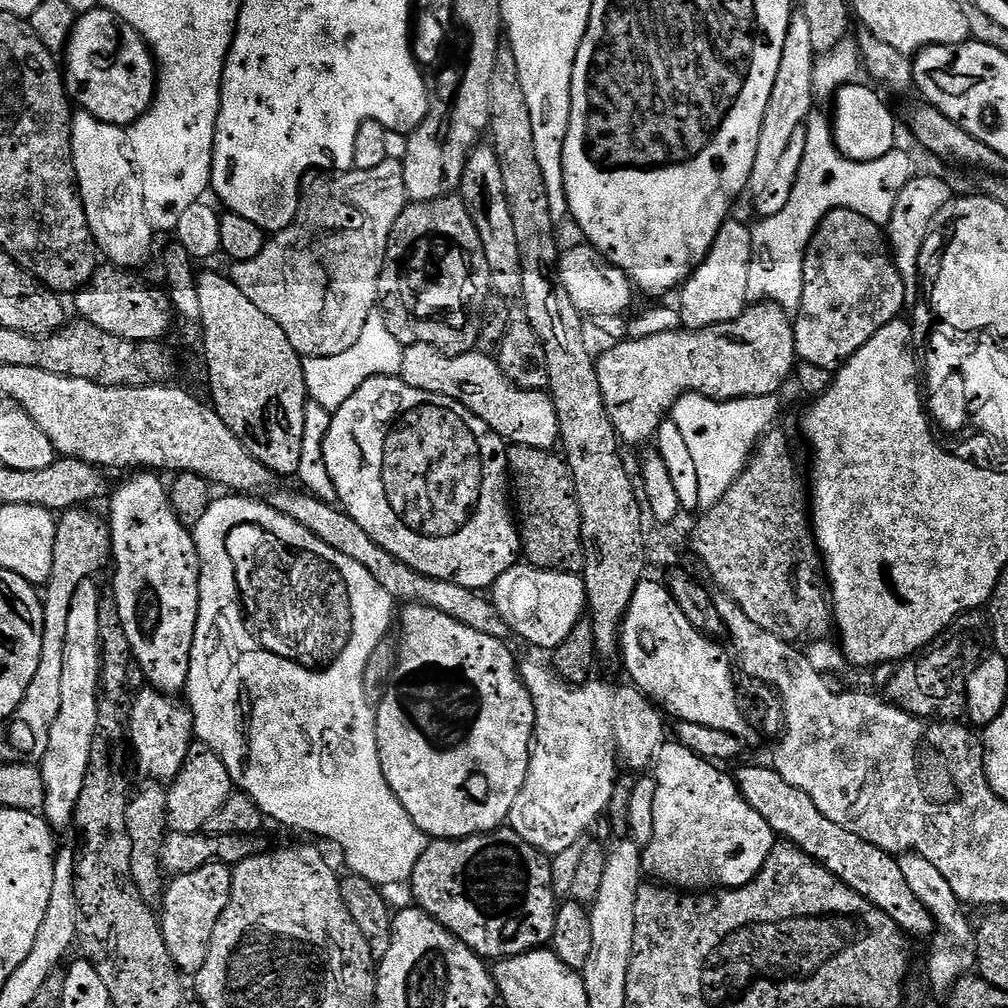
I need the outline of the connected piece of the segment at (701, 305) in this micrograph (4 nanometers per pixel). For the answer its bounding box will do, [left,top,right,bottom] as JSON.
[679,218,752,331]

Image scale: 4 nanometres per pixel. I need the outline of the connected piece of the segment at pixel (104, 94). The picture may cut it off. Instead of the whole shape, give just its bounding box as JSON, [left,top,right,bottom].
[62,6,158,126]

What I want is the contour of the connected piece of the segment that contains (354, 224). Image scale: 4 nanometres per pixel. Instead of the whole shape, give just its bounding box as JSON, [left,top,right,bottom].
[230,158,410,358]

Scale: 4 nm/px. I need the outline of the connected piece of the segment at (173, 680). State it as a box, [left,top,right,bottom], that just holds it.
[110,470,200,694]

